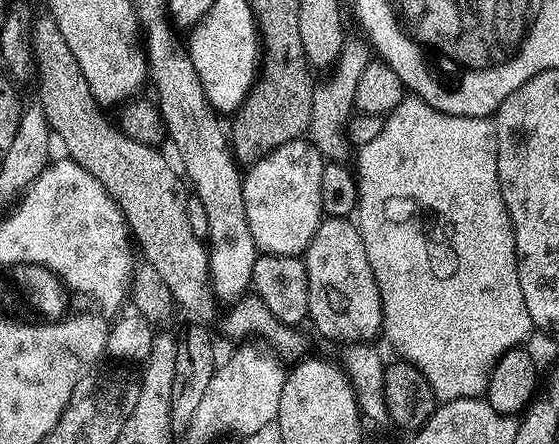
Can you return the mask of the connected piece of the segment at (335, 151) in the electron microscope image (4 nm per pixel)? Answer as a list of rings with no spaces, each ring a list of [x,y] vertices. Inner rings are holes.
[[[345,45],[341,49],[341,57],[335,64],[333,80],[323,86],[318,85],[313,92],[311,124],[309,125],[307,138],[329,162],[344,163],[346,161],[344,158],[348,156],[349,150],[351,154],[347,127],[355,117],[353,104],[355,88],[359,88],[359,76],[363,76],[363,68],[367,68],[367,64],[371,60],[370,51],[364,45],[362,46]]]

